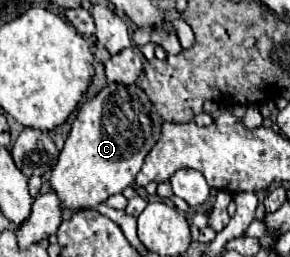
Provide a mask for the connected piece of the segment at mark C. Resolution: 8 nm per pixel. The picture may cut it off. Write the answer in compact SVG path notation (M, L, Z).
M108 84L102 88L90 102L82 104L72 130L66 138L66 144L58 156L56 166L50 174L50 186L60 198L62 210L84 210L102 204L108 196L122 192L126 186L134 184L136 174L142 168L142 162L146 154L152 150L160 136L162 120L154 114L152 102L146 98L146 94L138 86L122 86L122 84Z

